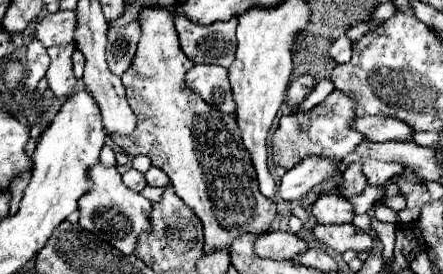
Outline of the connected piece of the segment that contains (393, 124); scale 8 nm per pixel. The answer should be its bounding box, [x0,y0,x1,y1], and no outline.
[353,117,413,143]

